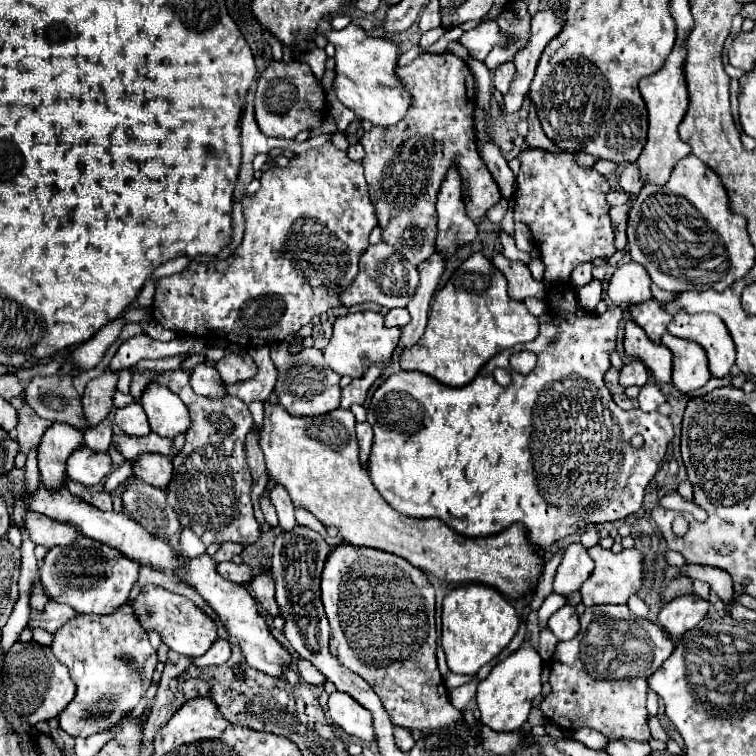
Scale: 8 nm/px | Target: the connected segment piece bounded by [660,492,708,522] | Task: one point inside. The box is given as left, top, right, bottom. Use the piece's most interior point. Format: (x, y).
(674, 501)

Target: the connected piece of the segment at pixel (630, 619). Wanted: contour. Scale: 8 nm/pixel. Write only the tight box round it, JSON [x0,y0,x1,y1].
[540,606,674,742]

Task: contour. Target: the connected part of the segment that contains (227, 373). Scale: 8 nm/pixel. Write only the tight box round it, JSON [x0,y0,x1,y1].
[214,352,258,386]

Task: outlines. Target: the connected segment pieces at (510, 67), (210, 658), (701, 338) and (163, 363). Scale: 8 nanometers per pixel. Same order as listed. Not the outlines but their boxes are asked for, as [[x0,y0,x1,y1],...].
[[494,62,514,94],[194,638,230,666],[668,310,736,378],[136,354,188,372]]

